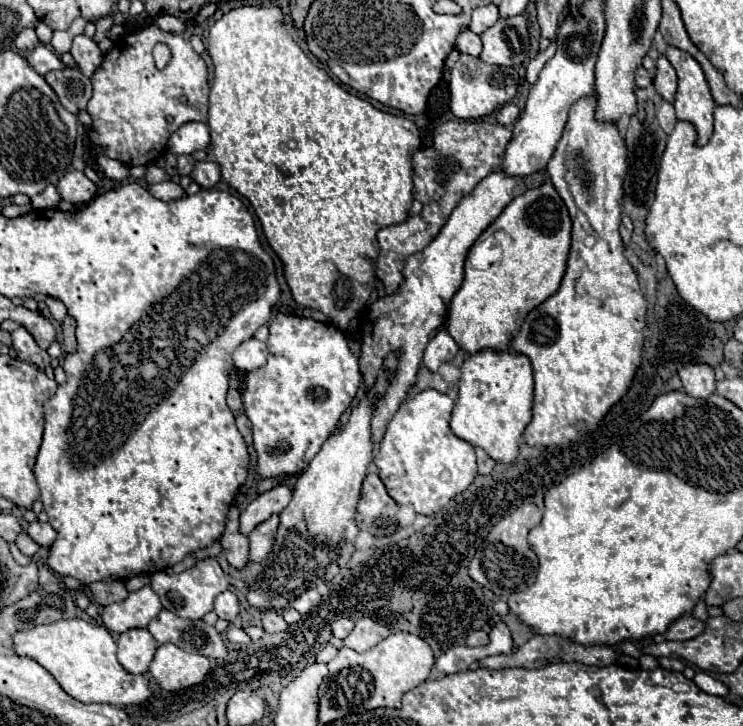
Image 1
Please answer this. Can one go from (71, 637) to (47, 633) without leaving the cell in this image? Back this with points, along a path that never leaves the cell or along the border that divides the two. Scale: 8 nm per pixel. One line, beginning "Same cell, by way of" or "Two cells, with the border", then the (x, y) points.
Same cell, by way of (65, 638)

